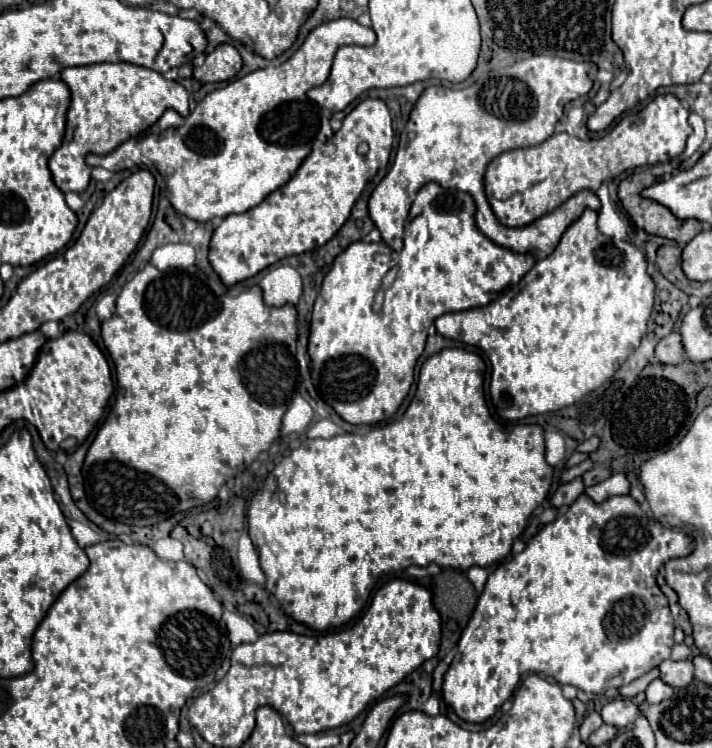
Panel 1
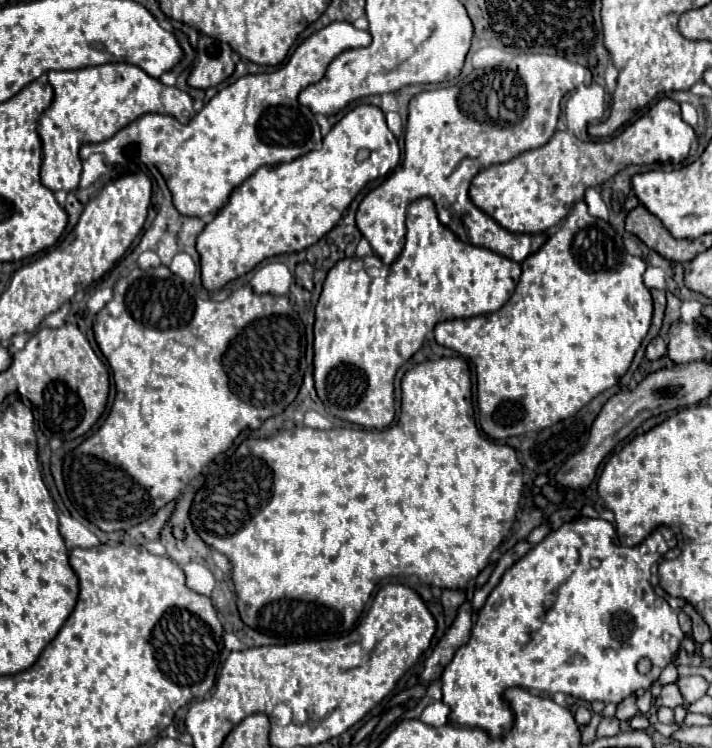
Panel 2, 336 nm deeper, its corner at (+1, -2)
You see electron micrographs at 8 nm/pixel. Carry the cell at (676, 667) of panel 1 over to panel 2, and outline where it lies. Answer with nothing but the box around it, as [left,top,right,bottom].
[655,683,683,707]

